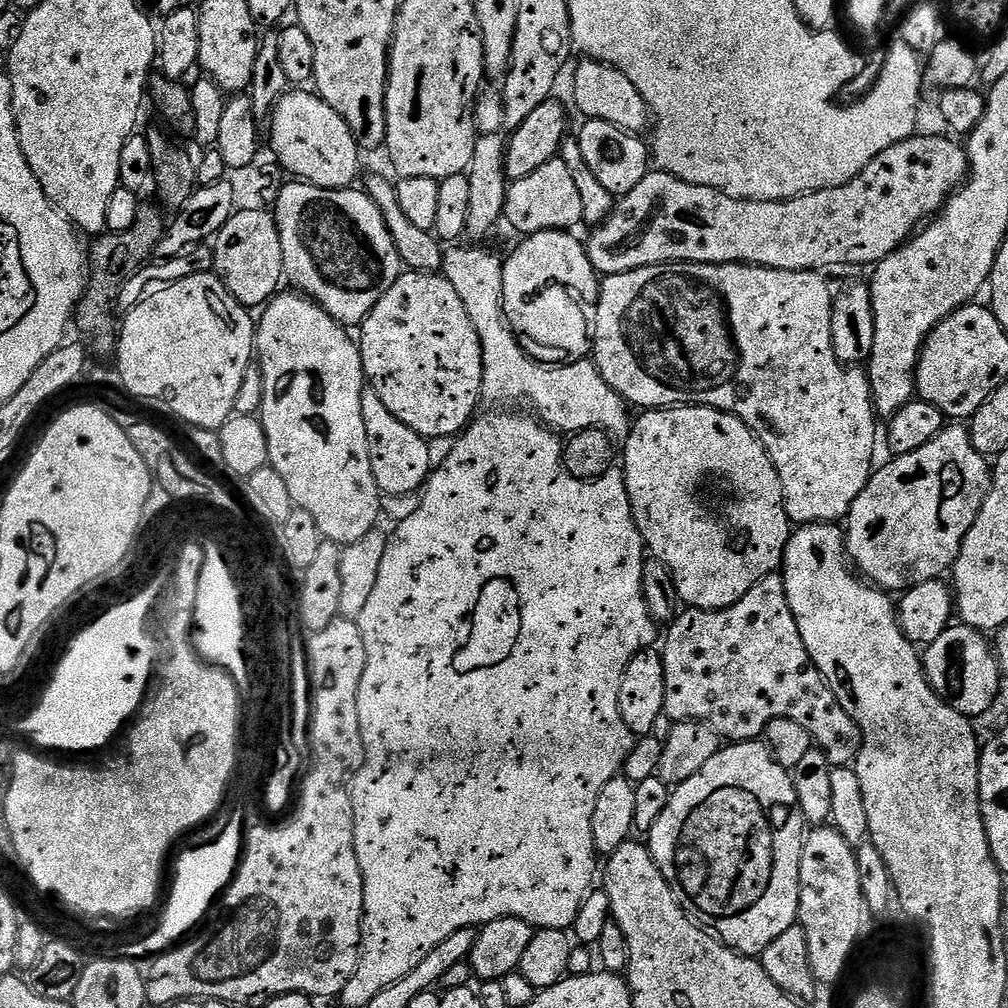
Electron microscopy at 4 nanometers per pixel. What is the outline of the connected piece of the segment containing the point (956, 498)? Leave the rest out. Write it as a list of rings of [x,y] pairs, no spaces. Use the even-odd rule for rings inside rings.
[[[952,422],[943,427],[932,440],[926,442],[912,453],[902,453],[892,458],[889,464],[884,464],[873,471],[872,477],[868,480],[868,484],[862,490],[862,494],[858,494],[858,498],[854,502],[854,506],[848,512],[846,517],[846,543],[848,546],[848,558],[854,565],[855,571],[859,573],[863,579],[871,582],[875,587],[881,590],[887,590],[892,594],[903,594],[909,588],[918,586],[922,582],[930,582],[931,580],[939,580],[951,569],[956,563],[958,554],[960,553],[960,544],[966,538],[966,534],[970,530],[970,526],[974,526],[974,522],[978,518],[978,514],[982,510],[982,506],[986,502],[986,498],[992,489],[992,468],[989,461],[978,450],[974,450],[974,442],[972,441],[972,433],[963,423]]]

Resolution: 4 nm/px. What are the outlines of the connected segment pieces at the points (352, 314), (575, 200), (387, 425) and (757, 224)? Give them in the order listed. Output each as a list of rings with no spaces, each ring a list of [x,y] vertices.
[[[288,182],[276,196],[274,215],[278,226],[278,238],[282,244],[282,262],[284,263],[284,280],[297,293],[322,306],[326,314],[345,326],[359,326],[374,310],[374,306],[394,286],[394,282],[402,275],[402,265],[398,246],[394,246],[394,238],[390,238],[390,230],[386,230],[386,222],[382,212],[368,196],[367,191],[359,187],[319,188],[303,182]]]
[[[557,158],[546,162],[542,166],[538,166],[538,170],[534,170],[534,174],[526,174],[526,178],[511,181],[508,186],[508,193],[506,194],[506,202],[504,203],[503,219],[506,221],[506,224],[508,220],[509,226],[514,231],[520,232],[519,234],[523,234],[524,236],[532,236],[535,232],[563,232],[565,230],[575,229],[575,224],[577,223],[579,225],[583,221],[584,215],[582,214],[582,198],[578,194],[578,182],[574,182],[574,177],[570,174],[570,166],[566,166],[566,162],[562,162]]]
[[[371,386],[365,387],[362,394],[362,422],[366,422],[366,446],[370,450],[370,470],[374,470],[374,482],[384,496],[419,493],[432,475],[428,440],[419,436],[406,422],[394,418],[378,398]]]
[[[914,134],[909,140],[903,140],[894,146],[890,146],[890,150],[882,150],[882,154],[878,154],[878,158],[874,158],[874,162],[870,162],[870,166],[866,166],[866,170],[862,170],[862,174],[858,174],[850,182],[846,182],[840,188],[827,188],[826,190],[818,190],[817,192],[808,192],[805,196],[795,196],[793,200],[739,200],[738,198],[730,198],[725,194],[725,192],[719,192],[713,188],[707,188],[706,186],[694,186],[690,182],[682,182],[677,178],[677,176],[672,176],[668,172],[662,172],[659,170],[649,171],[647,175],[642,178],[638,186],[635,186],[635,188],[630,190],[628,193],[621,195],[619,199],[615,201],[612,213],[608,215],[608,218],[600,224],[595,225],[595,227],[591,229],[592,237],[587,237],[586,240],[588,257],[590,258],[590,262],[594,265],[594,267],[596,267],[597,273],[599,273],[601,277],[622,274],[623,272],[629,272],[630,270],[638,270],[639,268],[648,268],[652,264],[674,264],[677,262],[682,264],[756,264],[760,268],[777,268],[778,270],[794,270],[795,272],[825,270],[824,268],[832,268],[835,266],[835,264],[869,264],[869,266],[875,266],[879,264],[880,261],[885,260],[885,258],[887,258],[894,249],[899,248],[905,240],[909,239],[910,231],[908,232],[908,228],[913,227],[912,229],[915,229],[917,226],[923,225],[929,218],[937,215],[942,207],[942,201],[945,198],[951,196],[952,193],[954,193],[956,189],[960,187],[964,180],[967,179],[967,175],[970,171],[968,167],[967,151],[961,143],[958,145],[954,141],[944,136],[936,136],[934,134],[930,134],[928,136],[920,135],[921,134]]]

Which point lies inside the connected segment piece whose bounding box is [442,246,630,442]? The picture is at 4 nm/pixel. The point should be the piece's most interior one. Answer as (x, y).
(567, 398)

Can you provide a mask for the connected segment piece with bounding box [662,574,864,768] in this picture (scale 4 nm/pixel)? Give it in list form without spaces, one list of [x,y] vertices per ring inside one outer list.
[[[773,574],[762,578],[734,606],[722,610],[702,610],[685,607],[667,625],[668,637],[664,640],[664,677],[666,698],[664,716],[672,722],[699,722],[707,724],[716,735],[728,742],[754,740],[763,737],[764,729],[778,718],[790,718],[798,726],[806,726],[813,741],[825,752],[835,767],[855,765],[860,749],[864,747],[864,735],[860,728],[842,710],[842,702],[830,690],[826,678],[816,669],[802,634],[798,634],[798,622],[790,610],[786,598],[783,575]]]

